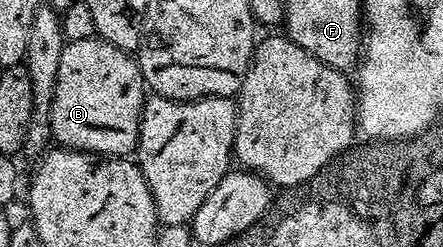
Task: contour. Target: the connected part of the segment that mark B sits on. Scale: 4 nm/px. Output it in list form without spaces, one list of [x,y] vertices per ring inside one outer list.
[[[101,37],[90,38],[89,40],[77,40],[67,42],[61,52],[61,68],[57,68],[57,88],[51,105],[51,136],[60,147],[69,150],[82,150],[83,153],[92,156],[127,156],[138,147],[139,144],[139,121],[143,115],[143,103],[145,101],[145,83],[143,73],[139,70],[139,63],[128,51],[109,44]]]

